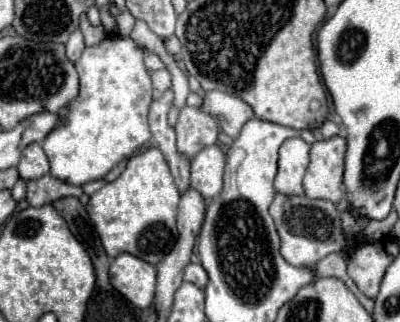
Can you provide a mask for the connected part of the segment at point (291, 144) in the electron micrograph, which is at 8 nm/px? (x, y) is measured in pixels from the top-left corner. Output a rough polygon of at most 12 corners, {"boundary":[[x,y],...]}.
{"boundary":[[301,137],[279,149],[275,191],[303,195],[309,149]]}

